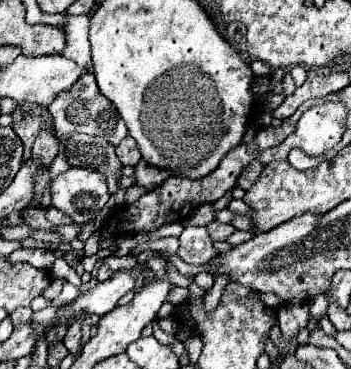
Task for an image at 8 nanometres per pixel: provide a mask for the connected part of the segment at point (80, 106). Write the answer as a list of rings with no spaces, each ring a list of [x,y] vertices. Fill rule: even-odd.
[[[87,72],[83,78],[79,78],[79,82],[77,82],[75,86],[71,86],[71,90],[65,90],[63,94],[59,94],[59,96],[53,100],[53,104],[49,104],[49,112],[51,112],[51,116],[53,116],[53,122],[55,122],[55,128],[57,128],[57,138],[60,141],[60,145],[58,155],[49,167],[50,180],[41,199],[41,206],[43,208],[52,206],[50,192],[51,180],[70,167],[65,159],[65,142],[73,132],[85,132],[85,134],[89,134],[89,136],[103,136],[103,138],[107,138],[107,142],[113,144],[113,146],[119,146],[119,142],[121,142],[123,138],[127,138],[127,126],[125,126],[123,118],[119,116],[117,108],[99,92],[97,80],[95,80],[93,72]]]

